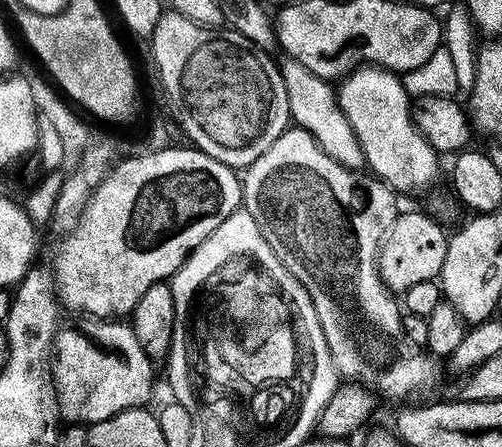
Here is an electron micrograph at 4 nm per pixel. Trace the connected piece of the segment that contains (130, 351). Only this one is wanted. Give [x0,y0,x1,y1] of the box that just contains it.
[52,319,155,427]

